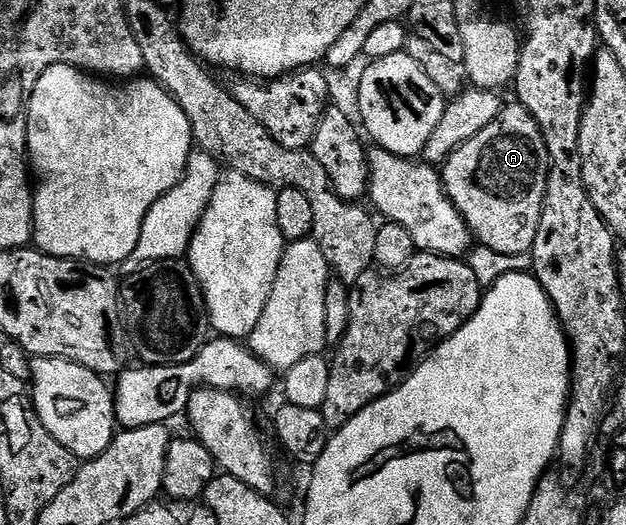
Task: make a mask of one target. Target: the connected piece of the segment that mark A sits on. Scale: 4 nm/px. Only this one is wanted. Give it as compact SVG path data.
M510 103L510 107L509 104L502 106L499 117L495 117L495 121L487 125L487 129L483 129L478 135L471 137L471 141L452 151L440 168L440 173L449 200L467 221L474 240L480 246L490 247L495 254L513 255L532 252L547 193L549 154L535 117L531 117L531 113L527 113L527 109L520 103Z

